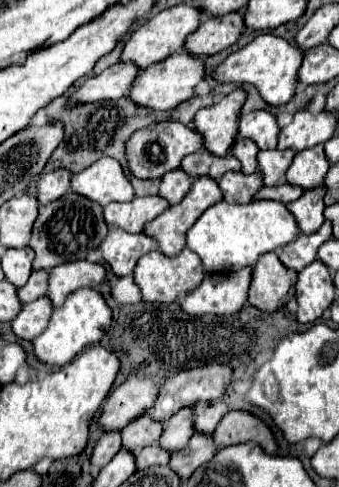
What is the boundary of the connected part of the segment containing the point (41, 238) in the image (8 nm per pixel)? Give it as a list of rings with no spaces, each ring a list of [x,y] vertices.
[[[65,193],[63,197],[43,205],[39,209],[37,223],[33,227],[33,237],[29,241],[29,247],[35,249],[35,261],[33,269],[53,269],[55,265],[85,259],[91,249],[95,249],[103,237],[107,237],[109,225],[103,217],[103,207],[95,201],[79,195],[79,193]]]

